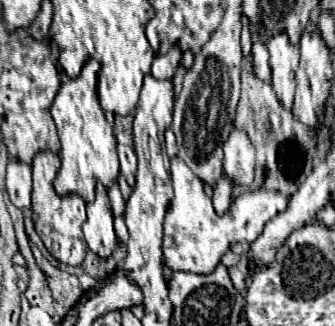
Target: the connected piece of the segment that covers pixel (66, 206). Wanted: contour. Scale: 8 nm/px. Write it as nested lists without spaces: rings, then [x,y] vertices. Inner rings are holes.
[[[41,151],[33,157],[33,193],[31,193],[31,213],[35,231],[39,233],[41,241],[45,243],[47,251],[65,265],[81,265],[85,259],[85,239],[81,225],[85,221],[85,201],[77,195],[57,195],[53,189],[55,173],[59,171],[59,155],[51,151]]]

